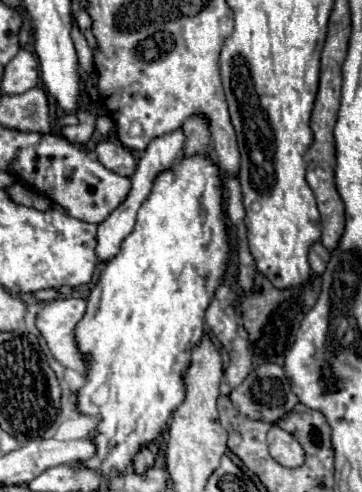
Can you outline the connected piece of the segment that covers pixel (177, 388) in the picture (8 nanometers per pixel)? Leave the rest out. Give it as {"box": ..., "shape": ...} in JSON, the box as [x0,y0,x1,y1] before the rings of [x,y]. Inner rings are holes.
{"box":[74,156,228,476],"shape":[[[202,156],[182,158],[174,170],[166,170],[154,180],[152,194],[138,210],[132,234],[124,238],[120,254],[104,264],[100,280],[90,292],[86,314],[74,328],[76,346],[86,356],[86,384],[76,392],[76,408],[84,416],[100,420],[92,436],[96,454],[76,466],[100,476],[114,470],[124,472],[132,466],[134,456],[164,432],[172,412],[184,402],[180,376],[188,366],[192,348],[202,338],[204,312],[220,284],[226,260],[228,238],[222,222],[218,168]]]}

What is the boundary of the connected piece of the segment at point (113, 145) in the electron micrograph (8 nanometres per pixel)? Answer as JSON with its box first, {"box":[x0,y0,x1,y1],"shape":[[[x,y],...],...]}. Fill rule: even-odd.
{"box":[96,140,136,176],"shape":[[[102,140],[96,146],[96,156],[98,160],[112,172],[120,174],[120,176],[132,176],[136,172],[136,158],[134,154],[122,146],[120,142],[110,142],[110,140]]]}

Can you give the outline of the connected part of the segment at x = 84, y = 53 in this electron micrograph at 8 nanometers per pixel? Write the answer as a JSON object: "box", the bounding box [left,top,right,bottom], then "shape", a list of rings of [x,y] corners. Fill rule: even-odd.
{"box":[72,22,94,72],"shape":[[[74,22],[74,30],[72,30],[72,40],[76,44],[76,52],[78,52],[78,60],[80,60],[80,68],[82,72],[92,72],[94,70],[94,54],[86,44],[84,34],[78,30],[76,22]]]}

